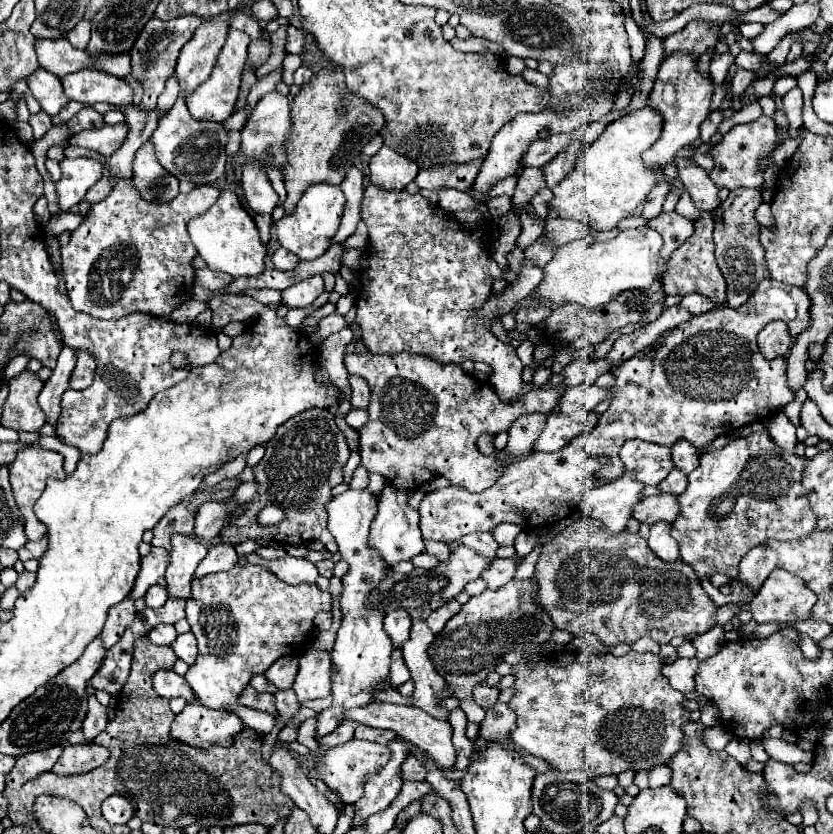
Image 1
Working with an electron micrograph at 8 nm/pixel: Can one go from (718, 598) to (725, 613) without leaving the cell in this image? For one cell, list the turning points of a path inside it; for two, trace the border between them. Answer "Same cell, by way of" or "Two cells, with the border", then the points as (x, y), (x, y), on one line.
Two cells, with the border (718, 608), (723, 605), (729, 605), (729, 603), (736, 603), (737, 601), (739, 602)

